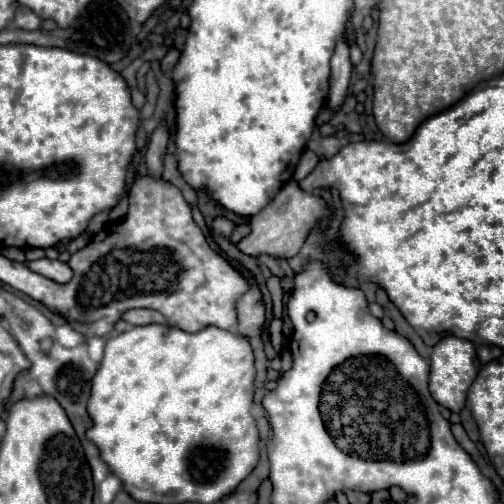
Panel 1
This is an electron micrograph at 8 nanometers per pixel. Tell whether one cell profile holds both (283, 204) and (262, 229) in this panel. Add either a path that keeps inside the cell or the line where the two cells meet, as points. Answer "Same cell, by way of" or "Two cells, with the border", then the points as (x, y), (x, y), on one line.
Same cell, by way of (274, 217)

